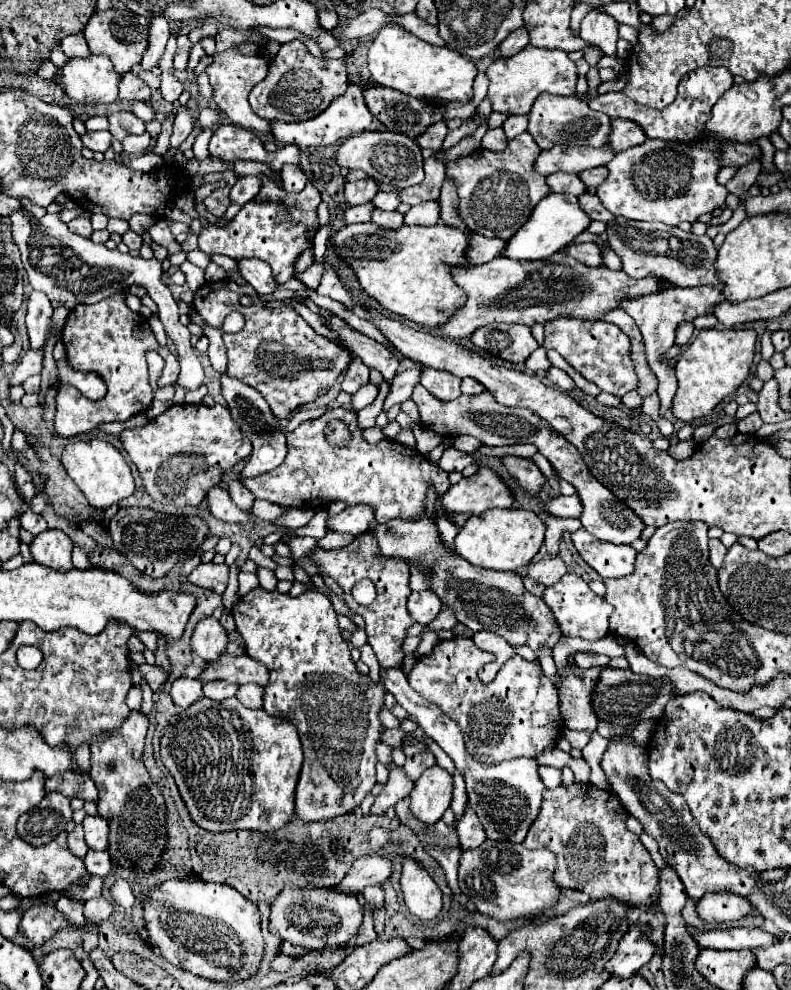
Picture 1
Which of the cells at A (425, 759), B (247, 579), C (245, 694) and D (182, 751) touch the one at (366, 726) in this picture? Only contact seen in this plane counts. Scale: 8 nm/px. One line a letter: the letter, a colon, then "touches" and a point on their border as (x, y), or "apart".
A: apart
B: touches (249, 591)
C: touches (263, 697)
D: touches (301, 748)

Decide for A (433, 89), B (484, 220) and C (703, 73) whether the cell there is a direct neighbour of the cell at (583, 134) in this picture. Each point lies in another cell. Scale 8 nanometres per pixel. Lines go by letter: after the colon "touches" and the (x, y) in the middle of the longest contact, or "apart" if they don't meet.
A: apart
B: touches (534, 140)
C: touches (598, 112)

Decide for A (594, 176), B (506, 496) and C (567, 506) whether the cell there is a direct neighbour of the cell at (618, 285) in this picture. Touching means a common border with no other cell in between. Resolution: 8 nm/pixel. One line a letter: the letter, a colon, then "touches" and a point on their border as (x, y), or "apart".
A: apart
B: apart
C: apart

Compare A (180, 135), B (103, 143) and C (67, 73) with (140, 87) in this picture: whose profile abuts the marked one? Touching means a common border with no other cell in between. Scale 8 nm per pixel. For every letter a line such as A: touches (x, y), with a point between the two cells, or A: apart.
A: apart
B: apart
C: touches (118, 86)

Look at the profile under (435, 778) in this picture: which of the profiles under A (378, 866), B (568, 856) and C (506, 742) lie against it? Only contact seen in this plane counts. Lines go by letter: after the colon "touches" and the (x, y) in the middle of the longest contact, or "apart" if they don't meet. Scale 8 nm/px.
A: apart
B: apart
C: apart

